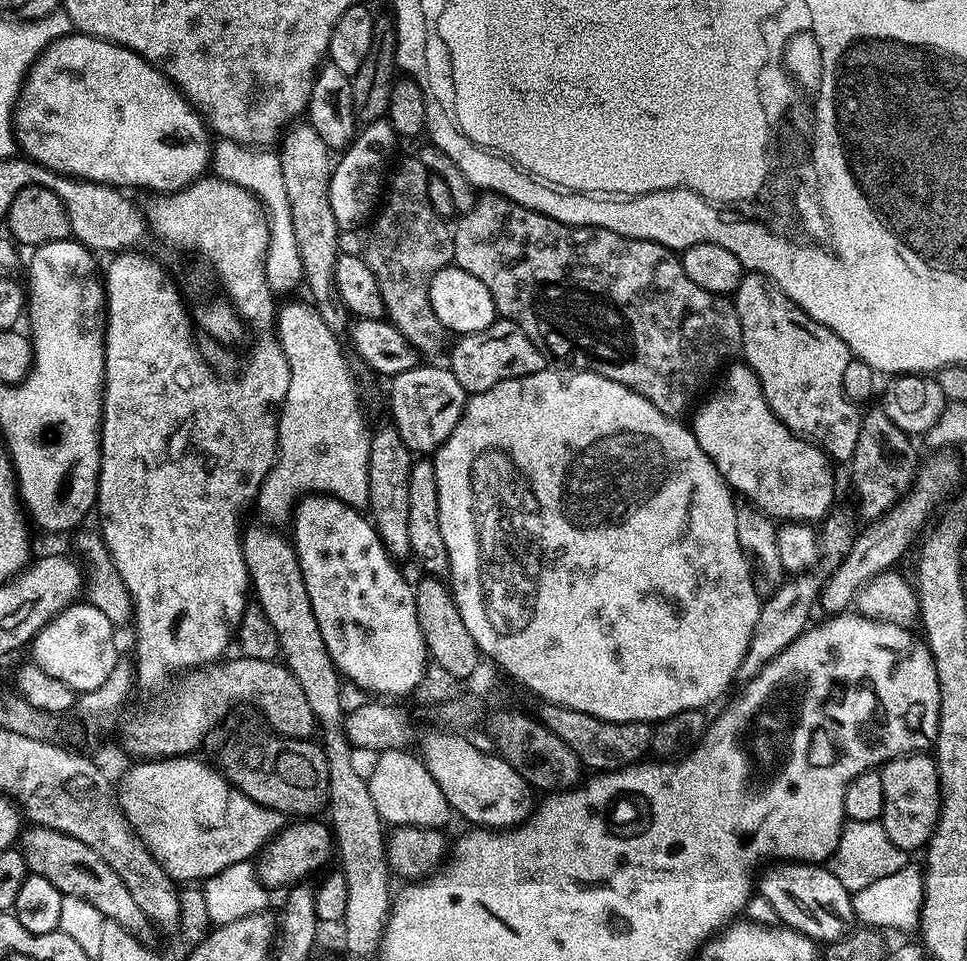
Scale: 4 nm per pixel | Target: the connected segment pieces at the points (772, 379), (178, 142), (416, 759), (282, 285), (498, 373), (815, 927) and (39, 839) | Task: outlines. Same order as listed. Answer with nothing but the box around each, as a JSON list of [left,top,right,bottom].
[[734,271,862,449],[14,34,210,190],[366,750,450,829],[214,139,304,293],[450,318,545,393],[762,862,856,942],[18,826,145,926]]

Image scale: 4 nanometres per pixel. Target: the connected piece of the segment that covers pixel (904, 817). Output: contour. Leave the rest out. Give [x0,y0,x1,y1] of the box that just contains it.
[879,756,941,854]

